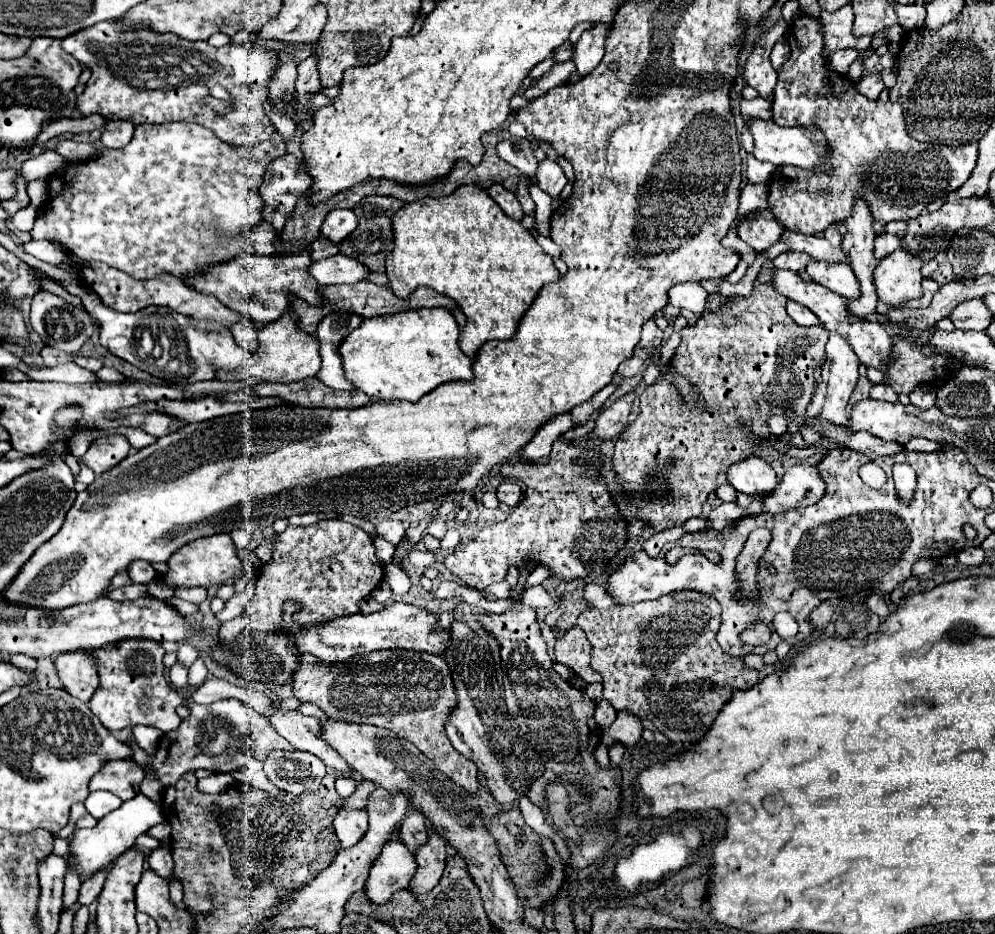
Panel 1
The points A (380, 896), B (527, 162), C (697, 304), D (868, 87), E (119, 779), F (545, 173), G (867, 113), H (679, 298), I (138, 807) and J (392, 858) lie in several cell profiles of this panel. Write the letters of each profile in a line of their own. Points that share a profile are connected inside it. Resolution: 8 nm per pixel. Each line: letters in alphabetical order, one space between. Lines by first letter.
A J
B
C H
D
E
F
G
I

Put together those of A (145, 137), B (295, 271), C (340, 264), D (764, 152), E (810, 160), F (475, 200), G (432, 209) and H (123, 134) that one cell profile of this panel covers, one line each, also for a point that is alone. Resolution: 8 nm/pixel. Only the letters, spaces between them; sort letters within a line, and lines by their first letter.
A
B
C
D E
F G
H

